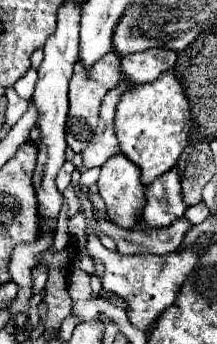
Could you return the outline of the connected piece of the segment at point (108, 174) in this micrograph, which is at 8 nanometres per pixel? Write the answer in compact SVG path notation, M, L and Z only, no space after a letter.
M121 153L113 155L99 175L99 193L105 201L109 219L125 229L133 229L143 215L145 185L139 179L137 167Z

